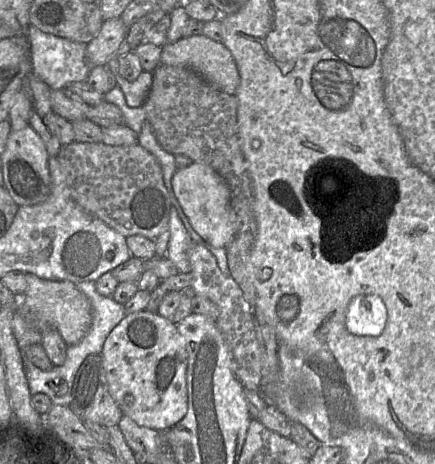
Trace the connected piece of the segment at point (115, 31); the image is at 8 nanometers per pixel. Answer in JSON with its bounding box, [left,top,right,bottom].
[86,17,127,67]

